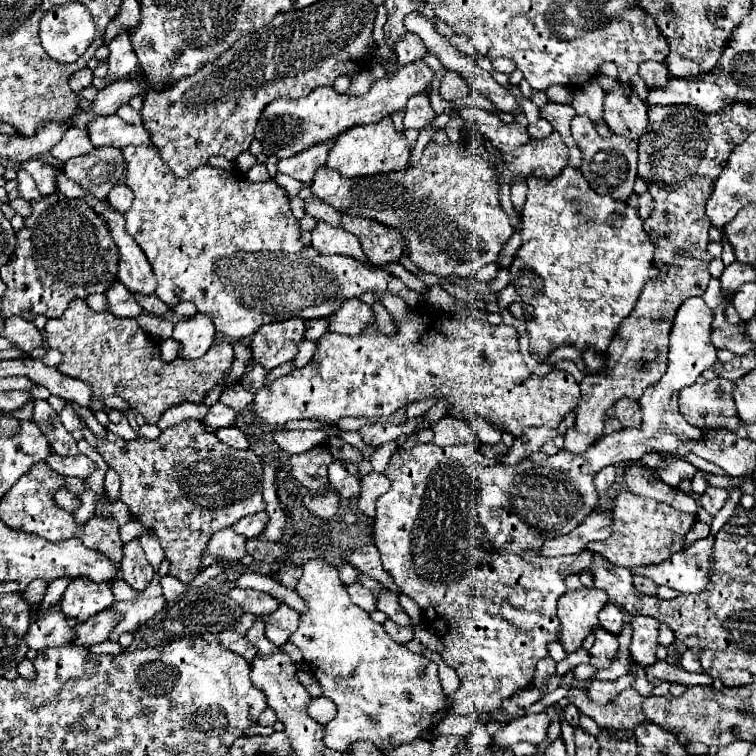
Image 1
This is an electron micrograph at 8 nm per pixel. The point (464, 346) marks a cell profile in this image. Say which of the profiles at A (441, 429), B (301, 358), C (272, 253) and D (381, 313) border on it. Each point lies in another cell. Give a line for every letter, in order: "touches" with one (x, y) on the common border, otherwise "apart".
A: touches (456, 418)
B: touches (311, 358)
C: touches (416, 306)
D: touches (383, 331)

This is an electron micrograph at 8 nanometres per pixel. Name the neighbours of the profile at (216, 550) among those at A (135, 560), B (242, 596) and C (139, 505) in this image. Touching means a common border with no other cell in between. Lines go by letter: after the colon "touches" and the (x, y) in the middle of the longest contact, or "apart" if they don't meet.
A: apart
B: apart
C: touches (207, 544)

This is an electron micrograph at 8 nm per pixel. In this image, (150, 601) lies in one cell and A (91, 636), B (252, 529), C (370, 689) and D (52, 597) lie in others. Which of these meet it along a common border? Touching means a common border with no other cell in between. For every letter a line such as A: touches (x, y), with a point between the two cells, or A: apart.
A: touches (120, 621)
B: apart
C: apart
D: apart

